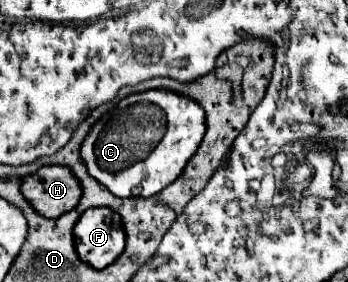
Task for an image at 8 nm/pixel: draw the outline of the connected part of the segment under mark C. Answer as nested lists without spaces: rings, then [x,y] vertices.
[[[164,88],[146,90],[140,94],[130,94],[122,98],[112,112],[104,114],[92,126],[80,152],[84,154],[88,172],[96,180],[100,180],[100,184],[104,184],[112,194],[120,198],[128,198],[128,196],[148,198],[158,194],[162,188],[172,184],[182,174],[188,160],[196,154],[204,134],[206,134],[206,114],[196,100],[184,94],[178,94],[174,90],[164,90]]]

